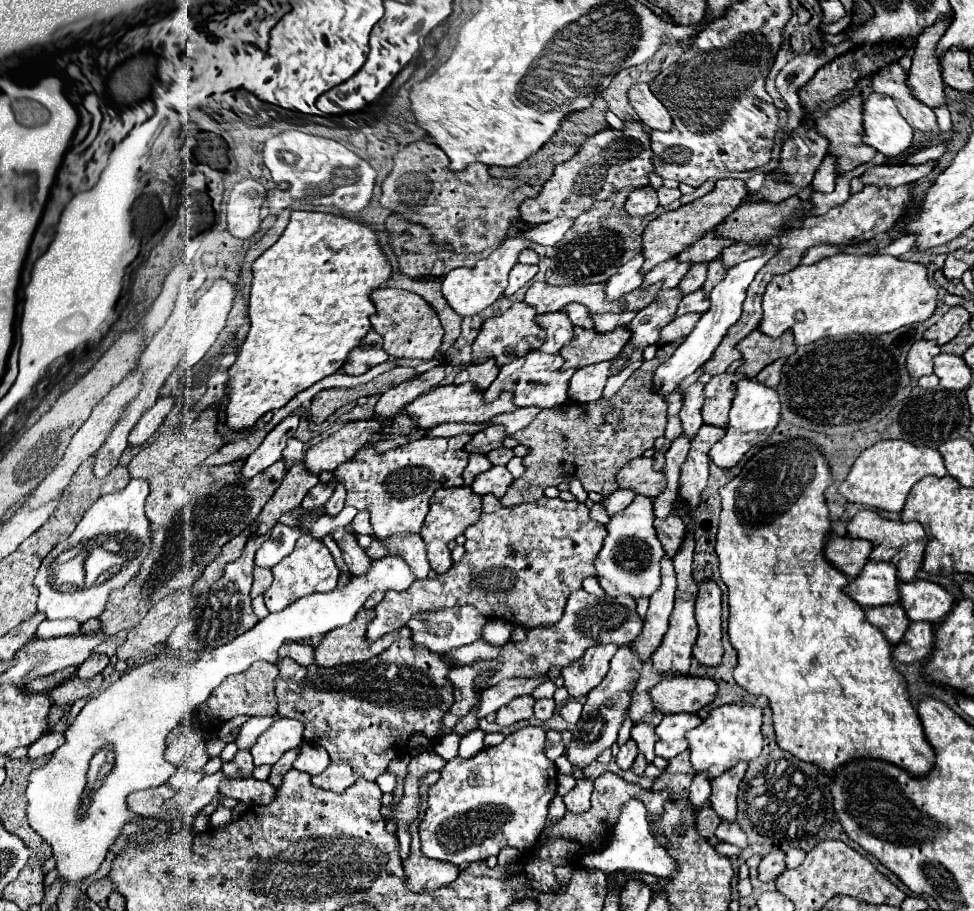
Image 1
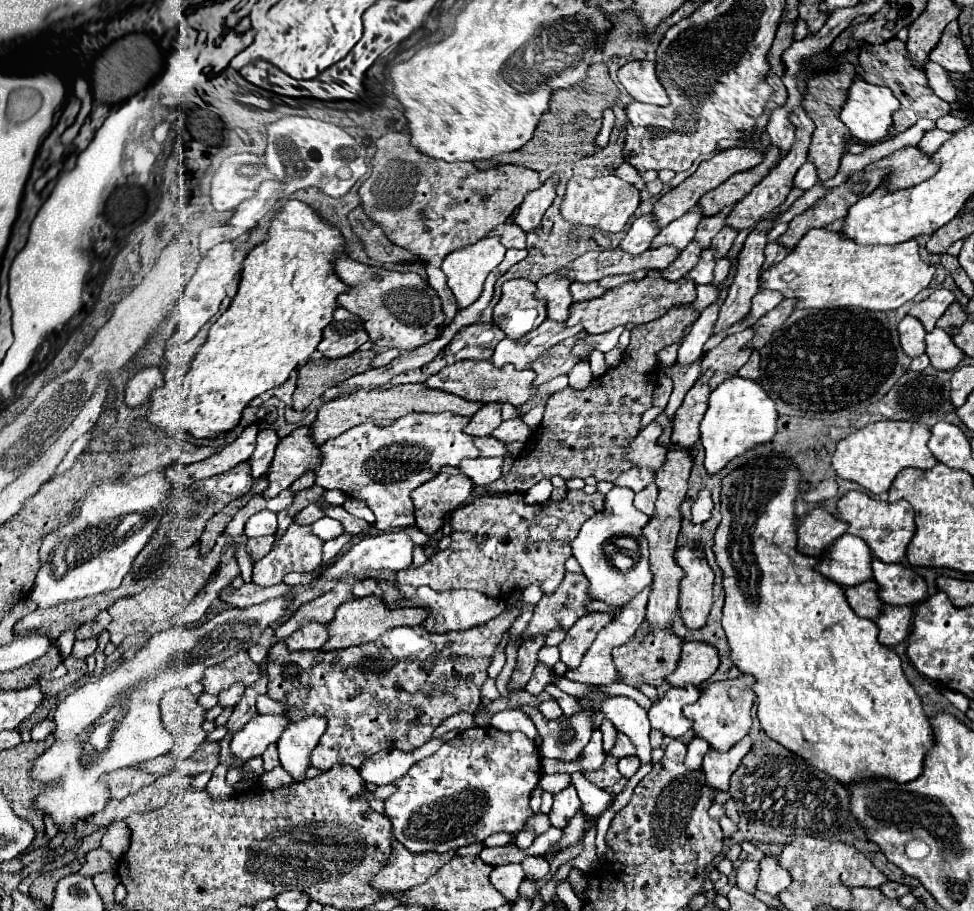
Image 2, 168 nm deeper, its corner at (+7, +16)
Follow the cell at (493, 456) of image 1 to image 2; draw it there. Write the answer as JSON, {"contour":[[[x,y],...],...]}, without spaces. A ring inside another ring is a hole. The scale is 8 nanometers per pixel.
{"contour":[[[513,418],[513,420],[505,420],[503,424],[499,424],[491,436],[509,444],[509,442],[525,442],[531,434],[533,430],[521,418]]]}

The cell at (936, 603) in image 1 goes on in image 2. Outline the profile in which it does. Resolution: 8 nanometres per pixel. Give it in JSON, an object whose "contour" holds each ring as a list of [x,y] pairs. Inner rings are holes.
{"contour":[[[871,558],[873,580],[881,588],[881,600],[893,606],[915,606],[927,598],[925,580],[903,564],[885,564]]]}

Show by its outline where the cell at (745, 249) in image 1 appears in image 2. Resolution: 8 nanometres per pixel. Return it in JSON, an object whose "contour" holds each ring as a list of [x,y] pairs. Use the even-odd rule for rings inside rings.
{"contour":[[[803,106],[795,108],[789,116],[791,116],[789,120],[791,120],[793,126],[795,126],[795,142],[793,142],[791,150],[787,152],[787,156],[785,156],[783,160],[779,160],[779,164],[733,208],[731,216],[727,218],[727,224],[731,224],[731,226],[737,228],[737,230],[743,230],[743,228],[751,226],[753,222],[759,220],[759,216],[763,216],[763,214],[771,212],[773,208],[777,208],[779,204],[783,204],[783,200],[787,198],[787,194],[789,194],[791,188],[793,188],[793,176],[795,176],[795,172],[807,162],[807,148],[809,148],[809,144],[811,144],[811,134],[813,134],[813,130],[815,130],[815,124],[813,124],[813,120],[807,116],[807,112],[803,110]]]}

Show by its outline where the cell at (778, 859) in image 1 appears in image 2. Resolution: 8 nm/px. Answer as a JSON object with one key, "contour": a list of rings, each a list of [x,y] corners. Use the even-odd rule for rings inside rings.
{"contour":[[[745,860],[737,868],[737,888],[741,888],[743,892],[749,892],[749,894],[755,894],[757,876],[759,876],[759,862]]]}

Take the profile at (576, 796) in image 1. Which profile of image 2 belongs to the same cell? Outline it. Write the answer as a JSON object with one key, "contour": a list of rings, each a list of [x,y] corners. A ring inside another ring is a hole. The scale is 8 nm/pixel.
{"contour":[[[569,786],[561,792],[555,794],[555,802],[553,802],[553,808],[549,812],[549,820],[551,820],[551,826],[553,828],[559,828],[563,830],[569,820],[581,810],[581,800],[577,796],[577,790],[575,786]]]}

